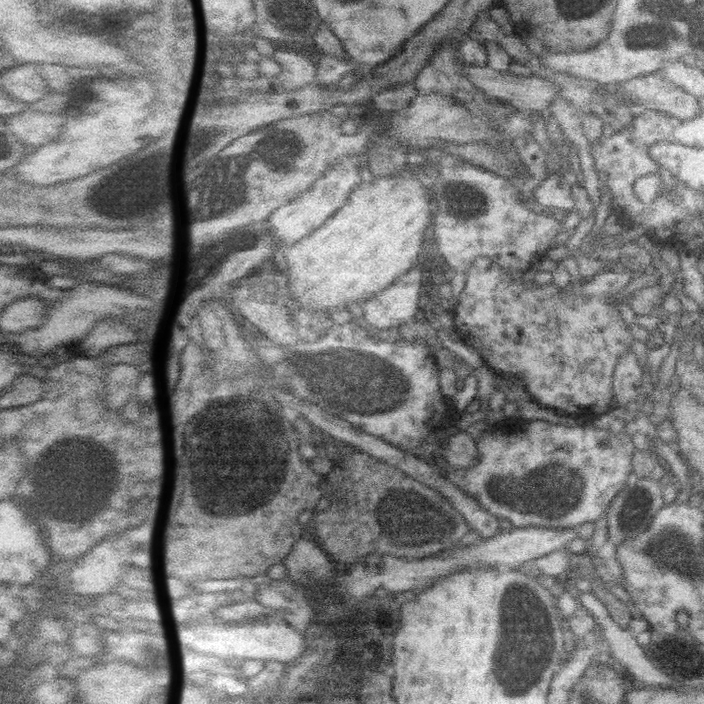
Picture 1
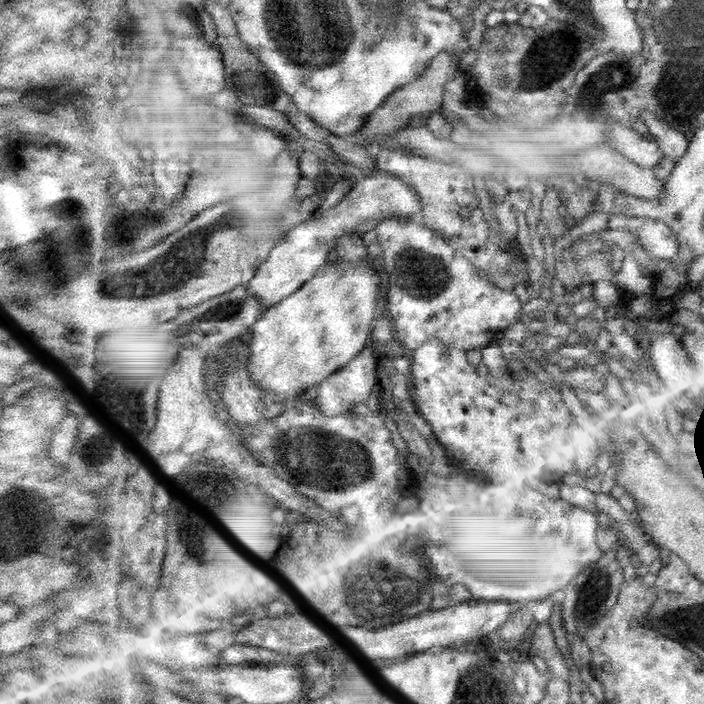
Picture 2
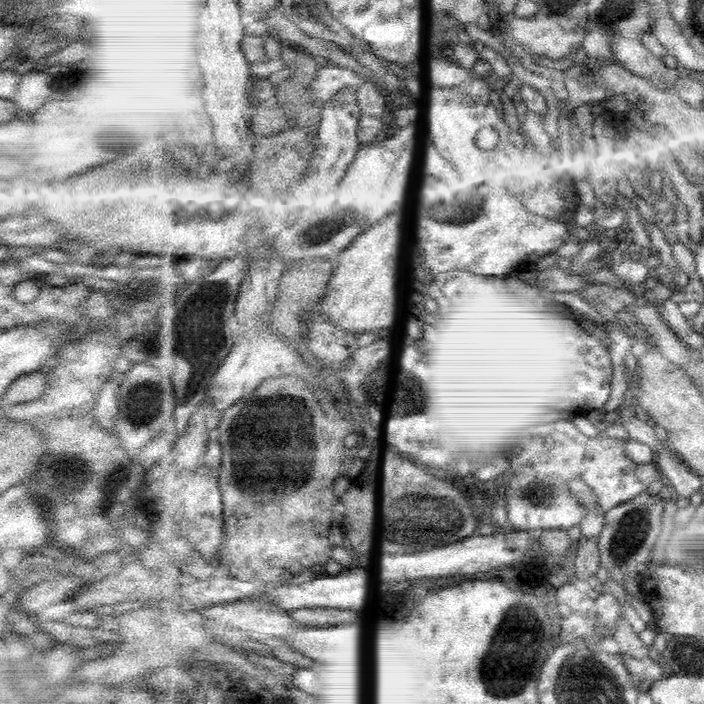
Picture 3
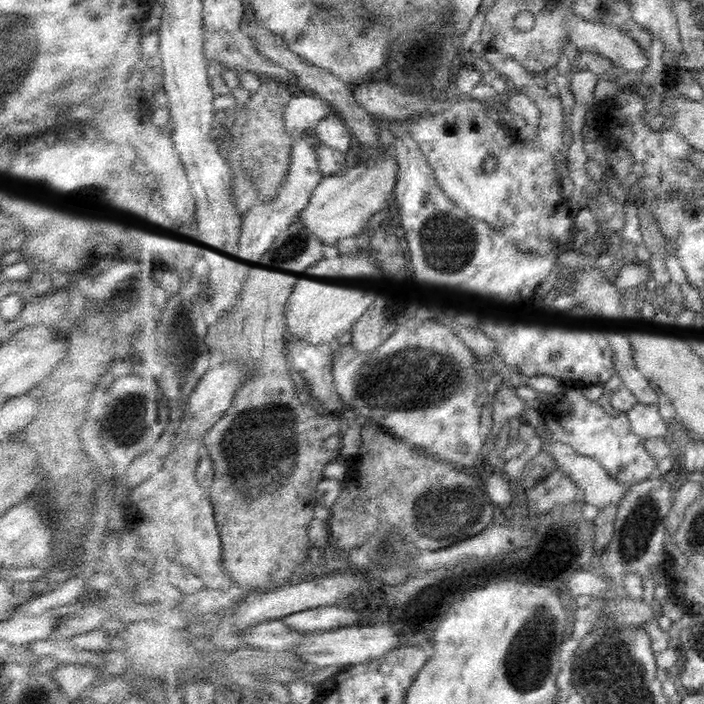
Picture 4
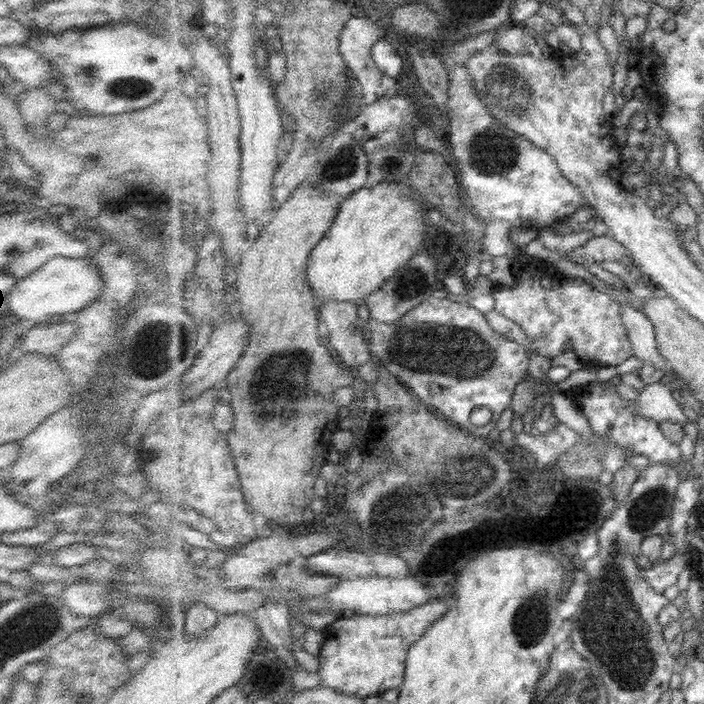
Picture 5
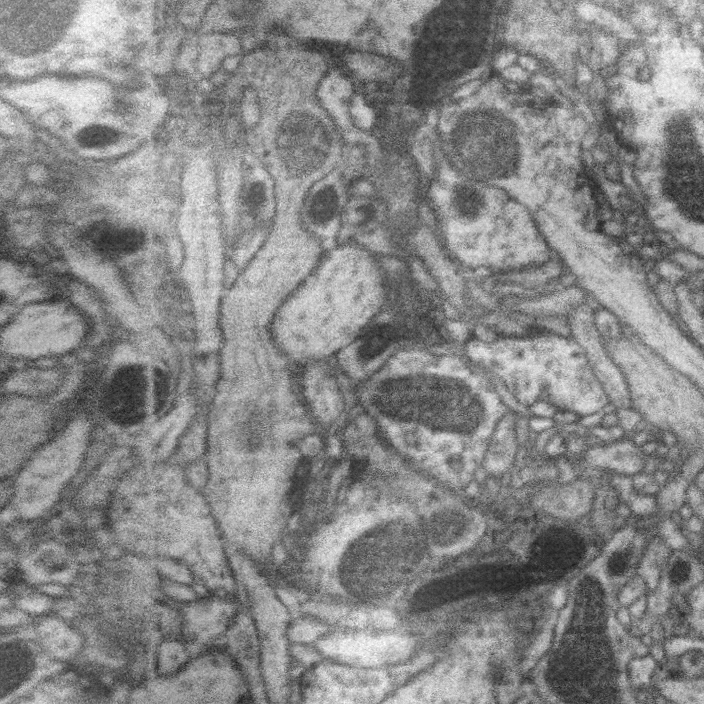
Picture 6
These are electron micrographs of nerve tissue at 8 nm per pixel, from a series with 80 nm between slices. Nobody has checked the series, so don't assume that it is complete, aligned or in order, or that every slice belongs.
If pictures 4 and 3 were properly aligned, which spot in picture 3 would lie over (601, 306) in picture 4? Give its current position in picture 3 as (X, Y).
(611, 286)

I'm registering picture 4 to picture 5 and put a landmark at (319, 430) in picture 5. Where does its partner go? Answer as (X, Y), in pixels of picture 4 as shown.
(302, 482)

